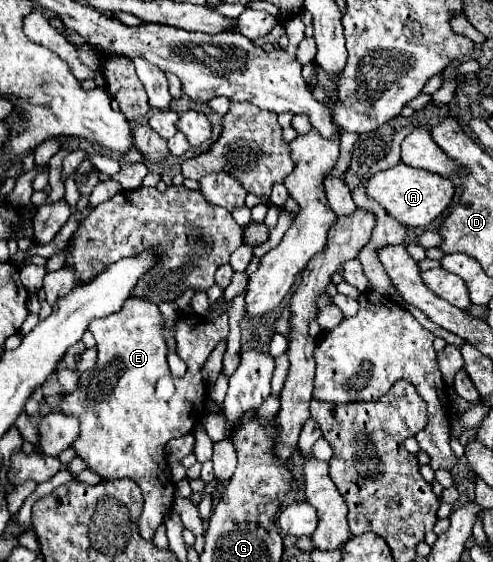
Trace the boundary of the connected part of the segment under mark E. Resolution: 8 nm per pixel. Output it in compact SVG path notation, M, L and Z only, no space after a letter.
M131 297L125 301L125 307L119 313L109 317L97 319L89 325L99 349L99 359L93 369L87 369L79 377L79 389L75 393L65 395L61 403L61 411L69 415L77 415L81 419L81 433L79 439L73 443L77 457L87 461L89 469L99 473L103 479L119 479L129 477L133 479L143 491L143 515L139 519L141 537L153 539L153 533L159 523L169 515L173 501L175 501L175 485L167 471L165 459L165 443L173 437L187 435L195 429L195 425L205 415L205 383L201 377L203 363L215 349L215 345L227 337L229 333L229 309L231 301L225 303L225 311L217 321L207 321L195 313L179 313L175 325L175 343L179 357L187 363L187 373L181 379L171 377L167 365L167 349L165 349L165 335L161 333L161 311L157 305L145 301L145 297Z

